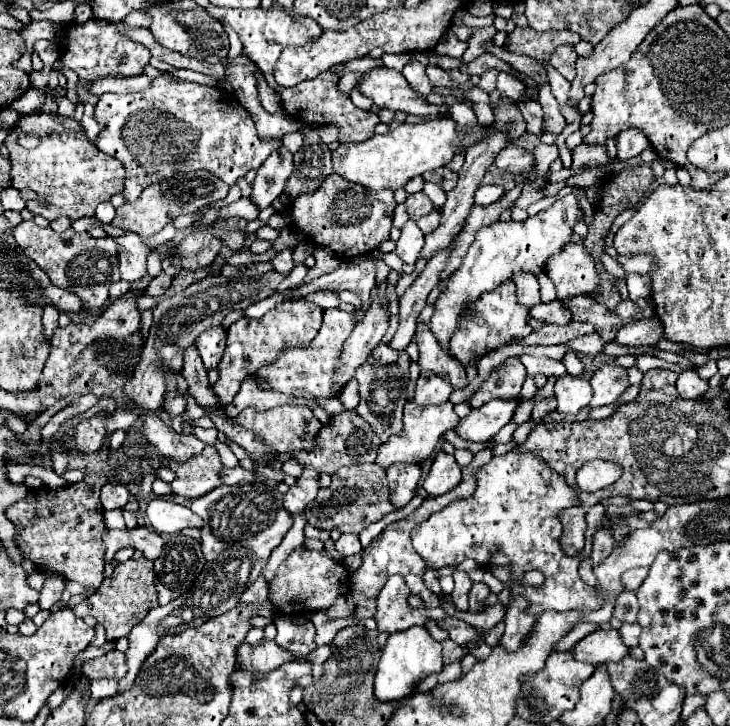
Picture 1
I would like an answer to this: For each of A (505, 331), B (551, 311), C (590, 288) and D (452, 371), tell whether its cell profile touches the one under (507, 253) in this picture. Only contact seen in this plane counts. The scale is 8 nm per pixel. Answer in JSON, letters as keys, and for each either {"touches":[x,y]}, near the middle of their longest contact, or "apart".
{"A":{"touches":[468,307]},"B":"apart","C":{"touches":[557,253]},"D":{"touches":[437,340]}}

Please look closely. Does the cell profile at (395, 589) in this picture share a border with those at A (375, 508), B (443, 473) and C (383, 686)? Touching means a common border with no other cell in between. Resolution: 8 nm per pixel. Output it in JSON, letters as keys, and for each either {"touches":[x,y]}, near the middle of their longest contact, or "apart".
{"A":"apart","B":"apart","C":{"touches":[407,628]}}

